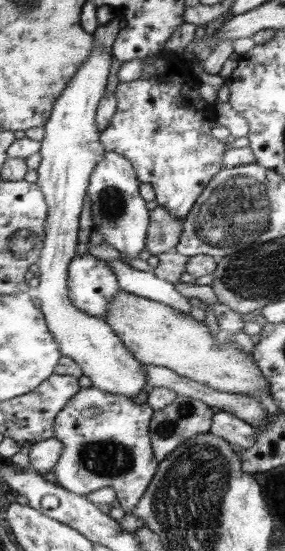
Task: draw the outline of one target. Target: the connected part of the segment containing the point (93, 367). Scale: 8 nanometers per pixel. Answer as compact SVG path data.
M96 41L93 55L78 69L72 81L66 84L64 91L53 105L52 116L43 126L45 135L39 150L41 162L36 169L38 172L36 183L44 191L49 213L45 221L45 236L37 273L40 282L35 292L40 299L42 313L46 314L49 329L60 346L61 355L76 361L83 375L91 379L95 388L134 398L143 389L152 389L147 382L143 364L120 341L105 317L91 316L73 304L68 286L69 265L77 256L76 246L80 231L78 222L89 187L89 177L106 153L96 118L97 108L104 99L108 85L110 68L112 68L112 55L106 53Z

